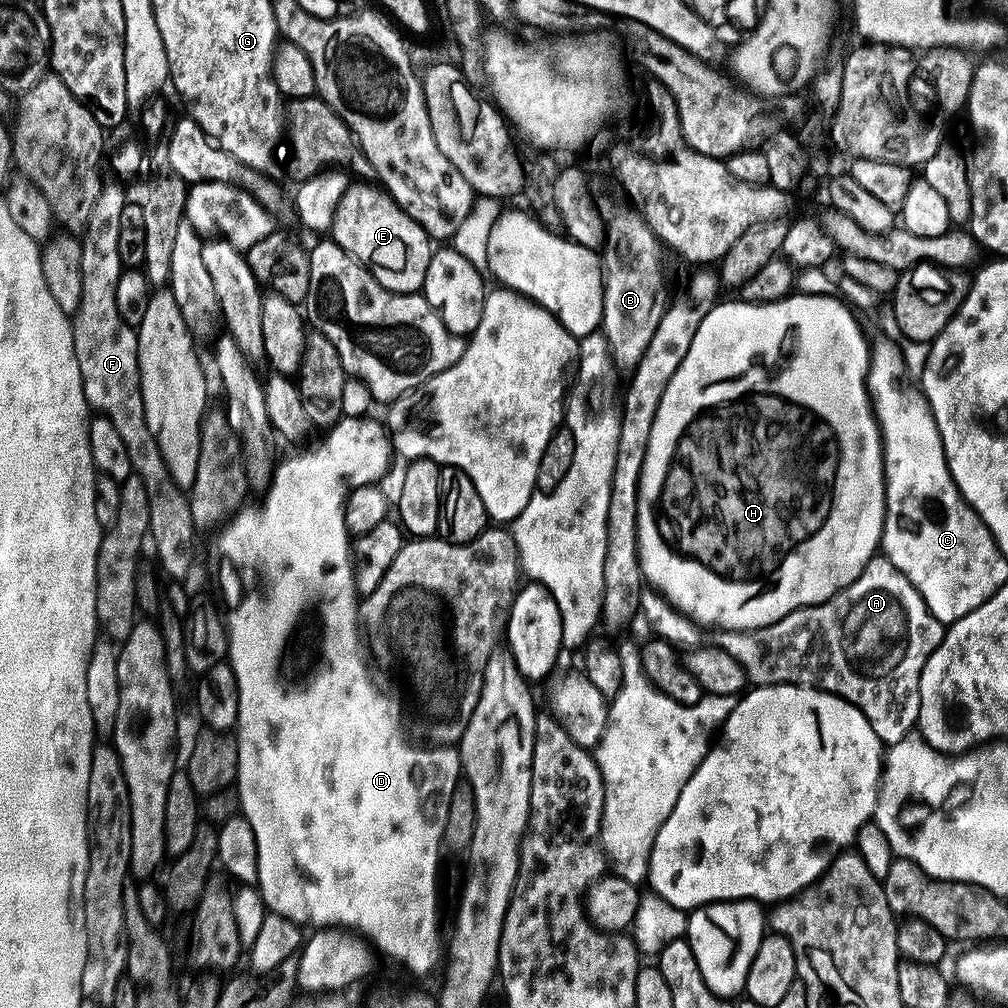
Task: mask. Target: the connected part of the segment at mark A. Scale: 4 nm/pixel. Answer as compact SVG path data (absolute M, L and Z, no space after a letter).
M877 554L868 563L864 573L849 588L839 592L837 596L832 596L825 604L814 604L811 608L794 610L790 614L786 614L786 618L774 622L768 628L760 628L757 632L717 631L714 644L715 647L726 650L726 654L738 658L738 662L744 667L744 673L748 675L749 681L753 685L801 684L807 688L820 688L823 692L833 692L835 696L841 696L844 700L856 704L858 710L862 710L862 714L866 714L870 726L874 726L881 744L891 746L899 742L903 736L909 735L917 727L920 719L920 679L922 678L922 670L926 666L930 654L934 654L937 646L944 641L945 631L945 625L941 624L939 620L935 620L930 614L922 594L918 594L918 590L908 581L906 574L898 571L885 556Z

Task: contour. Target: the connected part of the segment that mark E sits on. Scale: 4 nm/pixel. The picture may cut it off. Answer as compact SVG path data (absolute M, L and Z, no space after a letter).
M349 183L344 188L334 210L331 239L335 240L339 248L346 250L353 258L360 261L386 290L420 292L426 282L426 269L430 267L430 258L434 251L433 241L427 230L410 214L402 211L383 187L372 184Z

